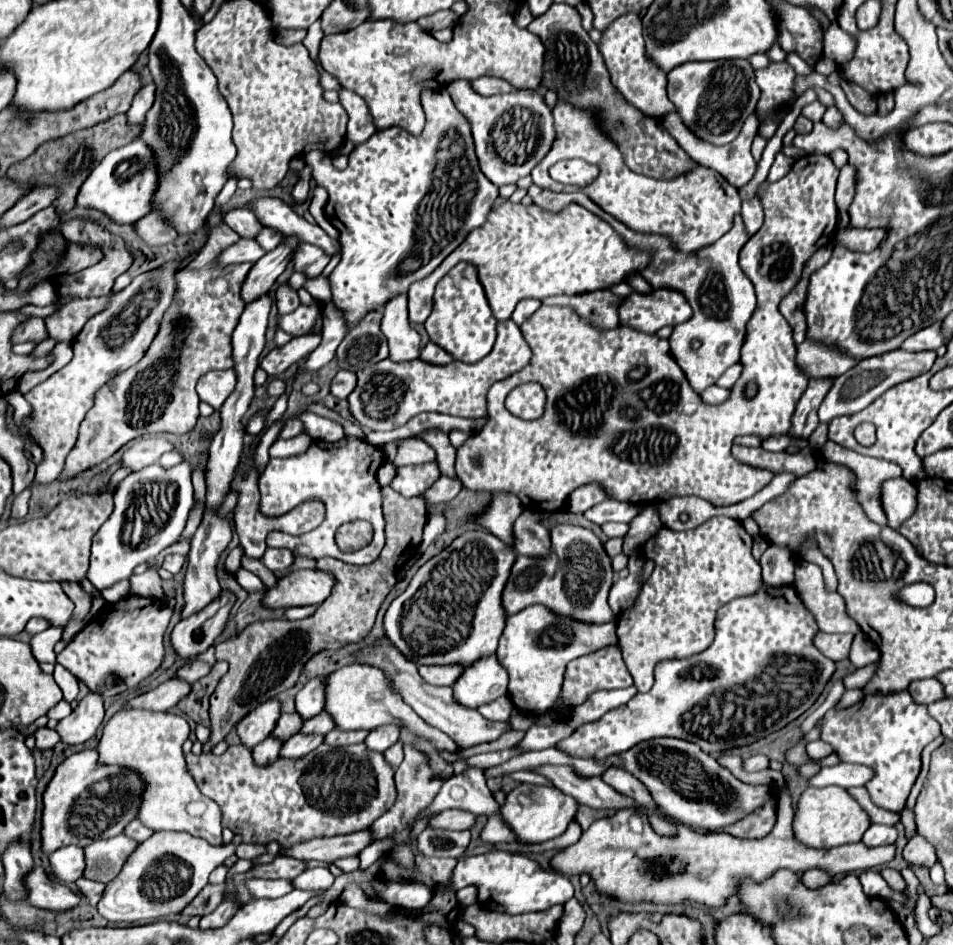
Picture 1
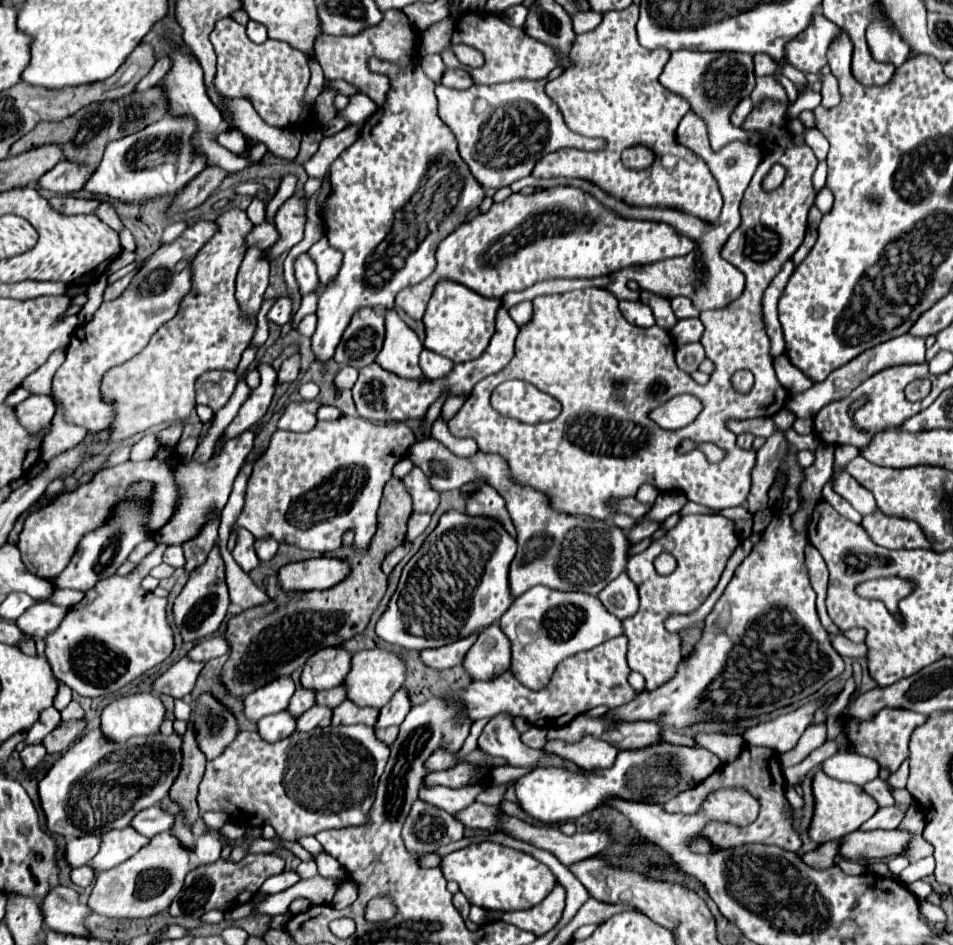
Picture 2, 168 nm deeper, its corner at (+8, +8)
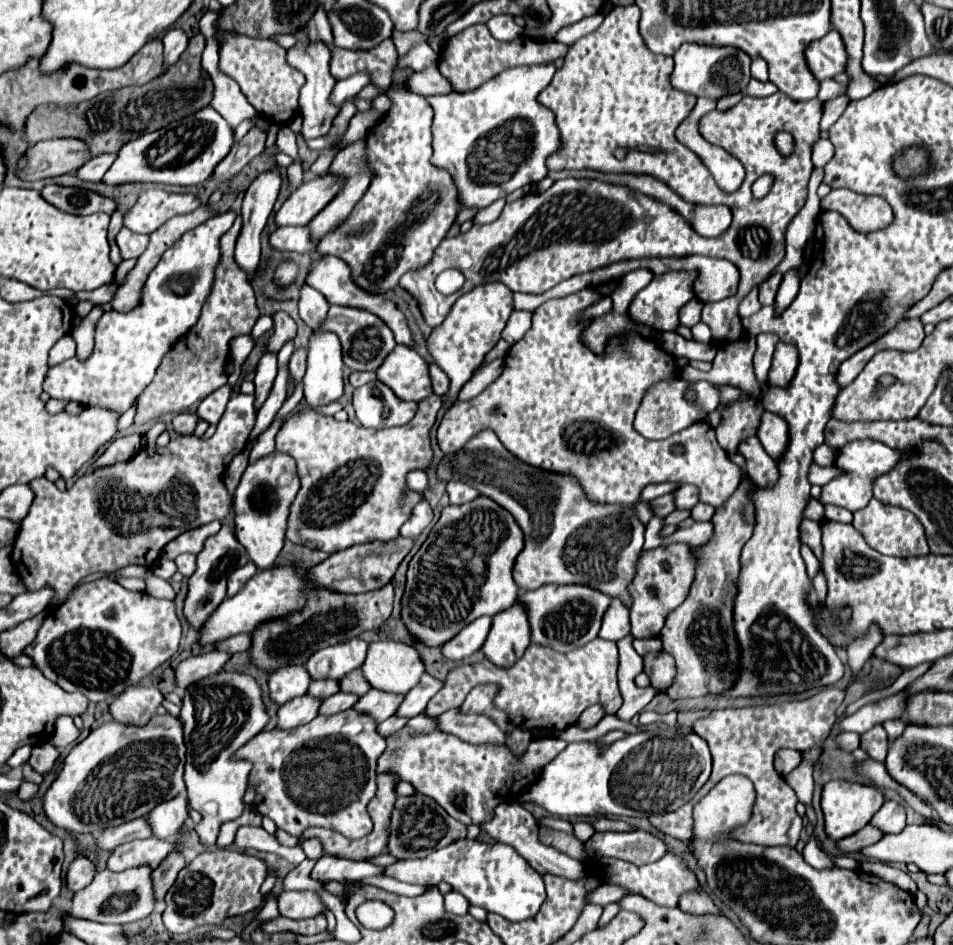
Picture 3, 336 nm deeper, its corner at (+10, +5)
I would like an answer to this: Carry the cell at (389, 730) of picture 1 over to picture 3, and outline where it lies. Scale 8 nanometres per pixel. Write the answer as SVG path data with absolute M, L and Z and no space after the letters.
M426 673L422 677L422 681L414 689L408 691L408 695L404 697L404 701L402 701L400 709L396 711L396 715L410 719L410 717L416 717L416 715L424 713L428 701L434 697L434 693L438 693L442 689L442 685L444 683L440 679L436 679L436 677Z

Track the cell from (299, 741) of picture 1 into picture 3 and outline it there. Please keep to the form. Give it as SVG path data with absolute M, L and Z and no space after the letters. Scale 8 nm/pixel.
M336 693L336 695L330 695L328 699L324 699L322 709L320 709L320 715L332 715L332 713L338 713L338 711L346 711L358 699L360 697L354 695L354 693Z

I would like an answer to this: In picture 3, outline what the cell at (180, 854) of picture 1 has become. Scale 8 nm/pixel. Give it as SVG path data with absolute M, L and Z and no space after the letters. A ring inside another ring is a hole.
M136 867L136 869L122 871L122 873L114 873L110 869L98 871L88 887L74 893L72 907L70 907L70 911L66 915L72 915L76 919L96 921L96 923L118 923L118 925L144 919L154 909L154 893L152 893L150 873L152 873L152 869L148 869L148 867ZM112 897L118 897L118 901L122 901L122 907L118 907L118 911L114 915L104 913L104 909L108 907L108 901Z

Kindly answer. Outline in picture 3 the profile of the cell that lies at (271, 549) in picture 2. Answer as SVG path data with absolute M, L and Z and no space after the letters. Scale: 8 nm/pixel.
M272 451L270 455L264 455L256 463L250 463L246 467L240 485L234 491L234 523L236 523L236 539L246 547L250 561L258 569L268 569L274 565L284 545L290 505L298 489L300 479L292 455Z

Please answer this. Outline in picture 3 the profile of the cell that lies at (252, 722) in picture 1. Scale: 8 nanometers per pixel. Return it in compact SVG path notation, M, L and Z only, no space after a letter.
M286 665L284 669L276 669L268 681L270 699L278 705L284 705L294 697L304 695L308 691L310 681L312 677L308 677L304 665Z

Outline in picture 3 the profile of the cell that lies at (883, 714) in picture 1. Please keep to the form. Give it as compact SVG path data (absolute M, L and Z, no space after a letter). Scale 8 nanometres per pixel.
M902 719L884 721L882 725L884 725L884 729L886 729L886 733L888 733L888 739L890 739L890 741L894 741L898 735L902 735L902 731L904 731L904 727L906 727L906 723L904 723Z

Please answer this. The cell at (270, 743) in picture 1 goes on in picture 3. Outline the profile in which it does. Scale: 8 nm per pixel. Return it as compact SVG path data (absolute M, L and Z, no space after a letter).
M304 695L304 697L296 697L288 701L278 711L278 727L292 729L296 725L304 725L312 721L314 717L318 717L320 705L322 705L322 699L312 697L312 695Z

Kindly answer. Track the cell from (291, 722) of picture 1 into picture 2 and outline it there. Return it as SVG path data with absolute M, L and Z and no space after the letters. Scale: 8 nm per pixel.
M298 688L290 700L290 706L286 710L290 710L290 714L294 714L296 718L306 712L308 708L314 706L314 692L312 690L304 690L304 688Z

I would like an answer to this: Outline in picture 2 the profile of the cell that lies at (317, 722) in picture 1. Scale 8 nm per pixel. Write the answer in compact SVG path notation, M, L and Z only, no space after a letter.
M338 686L334 690L326 690L326 692L320 692L316 694L316 706L328 706L328 708L336 708L340 702L344 702L344 688Z

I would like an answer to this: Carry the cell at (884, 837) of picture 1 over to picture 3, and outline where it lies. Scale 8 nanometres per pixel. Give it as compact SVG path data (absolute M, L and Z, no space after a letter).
M886 801L882 809L874 815L872 825L884 833L900 833L906 827L906 811L896 801Z

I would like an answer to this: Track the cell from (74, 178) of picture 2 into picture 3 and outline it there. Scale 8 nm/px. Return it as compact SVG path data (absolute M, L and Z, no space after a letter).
M102 153L102 155L96 155L96 157L92 157L86 165L82 165L82 167L76 171L76 175L78 175L80 179L84 179L84 181L96 183L96 181L100 181L100 179L104 177L104 173L112 167L112 163L116 161L116 157L118 157L118 153Z

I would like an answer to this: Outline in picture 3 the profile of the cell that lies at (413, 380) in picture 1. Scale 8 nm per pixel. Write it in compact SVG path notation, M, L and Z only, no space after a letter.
M380 381L368 383L354 391L354 411L358 421L364 427L384 429L384 427L406 425L414 417L416 409L418 409L418 403L400 401L392 393L392 389L388 389Z

